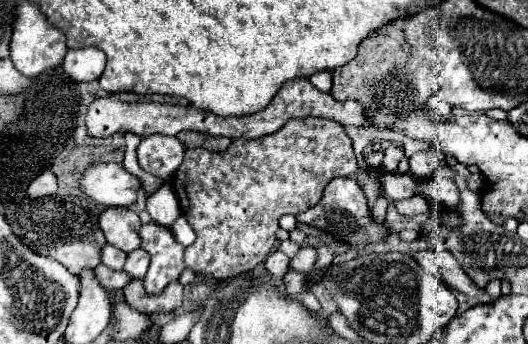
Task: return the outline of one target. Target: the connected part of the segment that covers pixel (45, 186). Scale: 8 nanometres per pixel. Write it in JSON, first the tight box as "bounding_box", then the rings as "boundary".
{"bounding_box":[28,170,56,198],"boundary":[[[44,170],[42,174],[38,174],[30,186],[28,186],[28,196],[30,198],[44,198],[44,196],[52,196],[56,194],[56,178],[52,172]]]}

